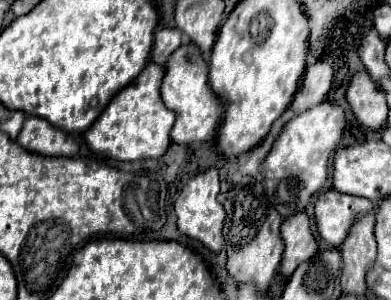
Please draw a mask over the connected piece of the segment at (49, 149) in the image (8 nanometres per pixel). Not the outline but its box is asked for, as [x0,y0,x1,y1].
[16,116,78,156]

